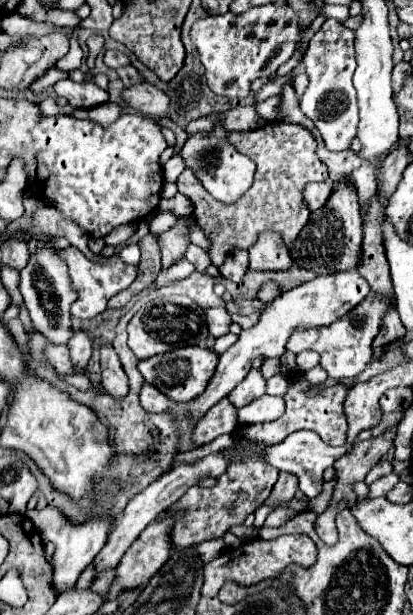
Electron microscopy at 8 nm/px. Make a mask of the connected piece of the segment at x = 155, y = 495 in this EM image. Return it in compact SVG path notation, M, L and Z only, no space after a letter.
M217 452L217 454L209 454L207 458L199 460L197 464L177 464L171 472L167 472L165 476L159 476L159 478L157 478L153 484L149 484L143 492L139 492L137 496L133 496L133 498L129 500L129 504L123 508L123 512L121 512L121 516L119 516L119 520L117 520L113 532L109 534L109 540L107 540L105 548L95 556L97 574L103 572L103 570L113 570L113 568L119 564L123 552L137 540L137 536L145 530L147 524L151 524L163 510L167 510L173 502L177 502L177 500L179 500L191 486L195 486L201 478L207 478L207 476L217 478L221 472L225 472L227 462L229 462L229 458L227 458L225 454L221 454L221 452Z

